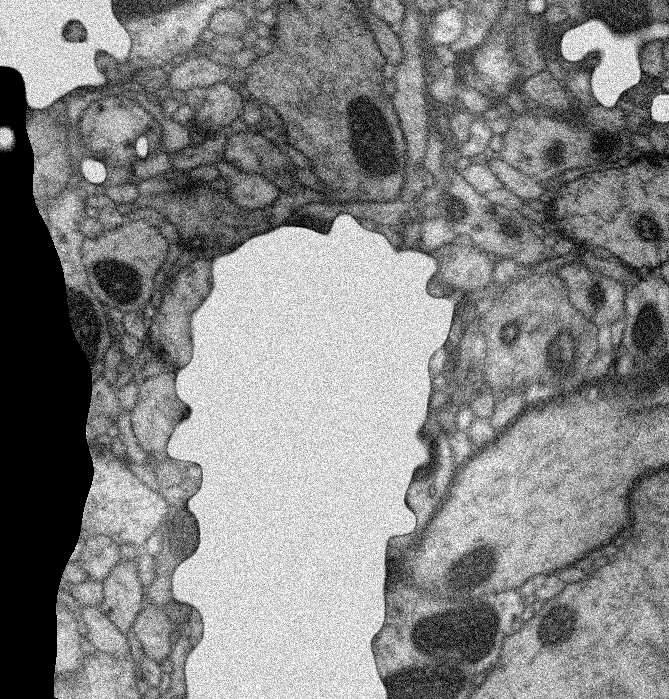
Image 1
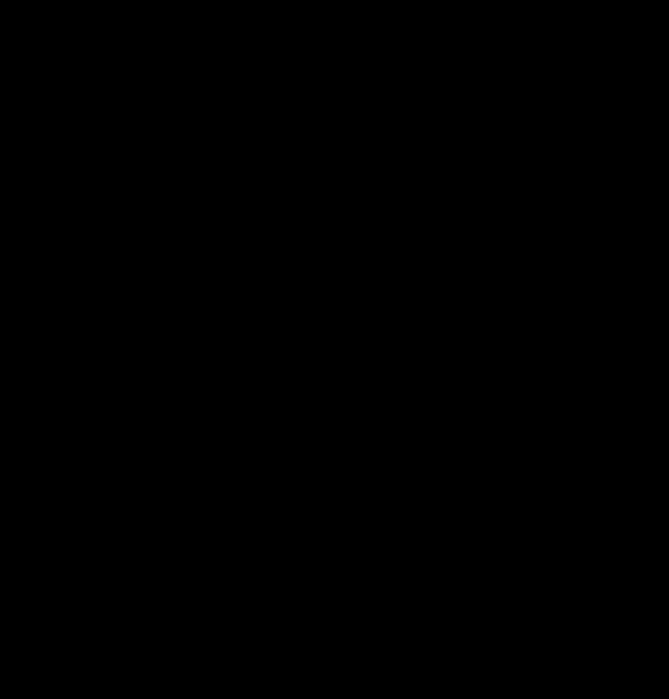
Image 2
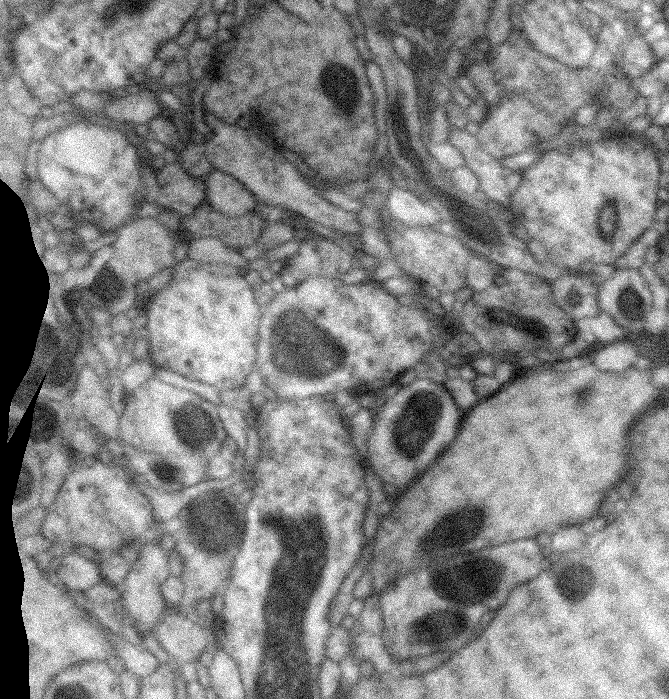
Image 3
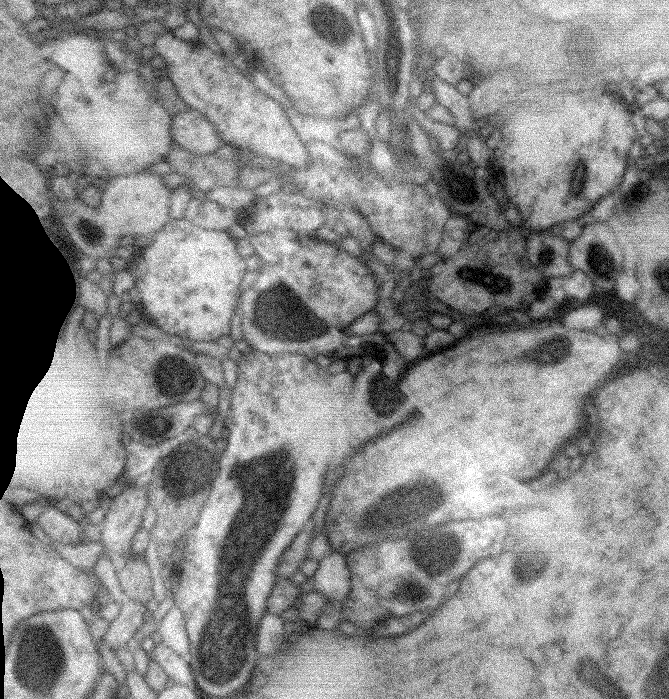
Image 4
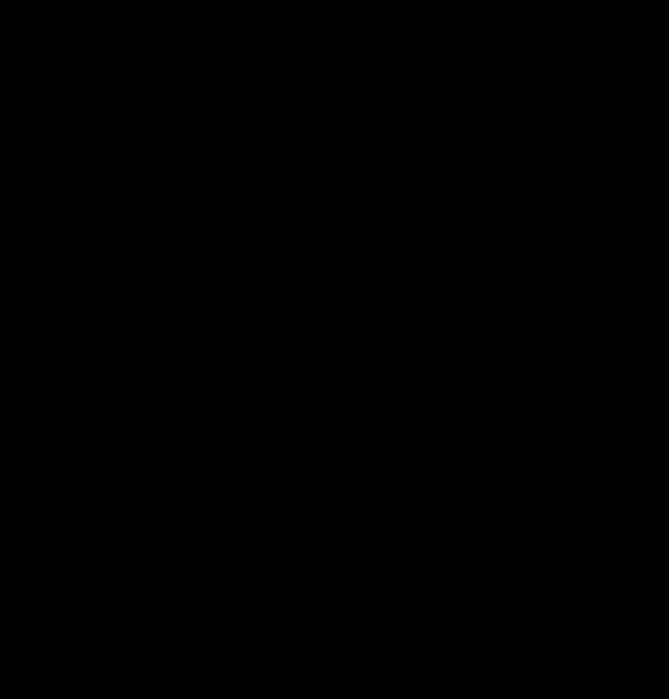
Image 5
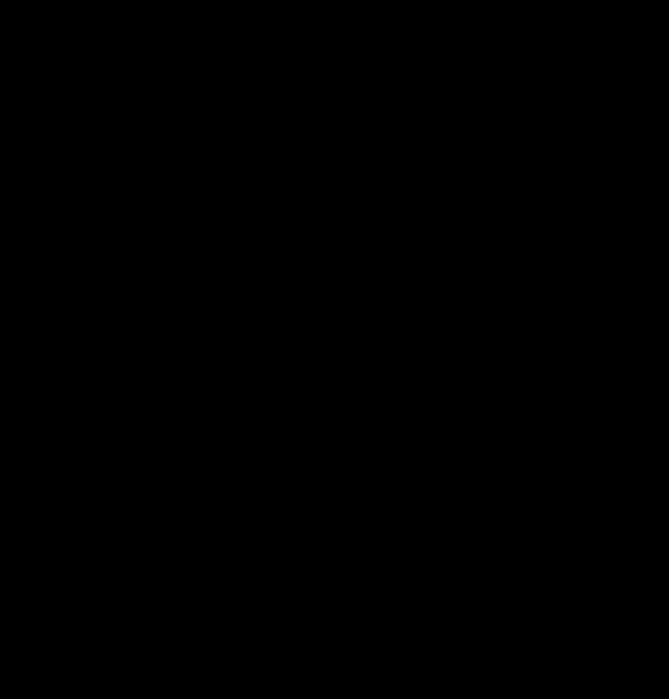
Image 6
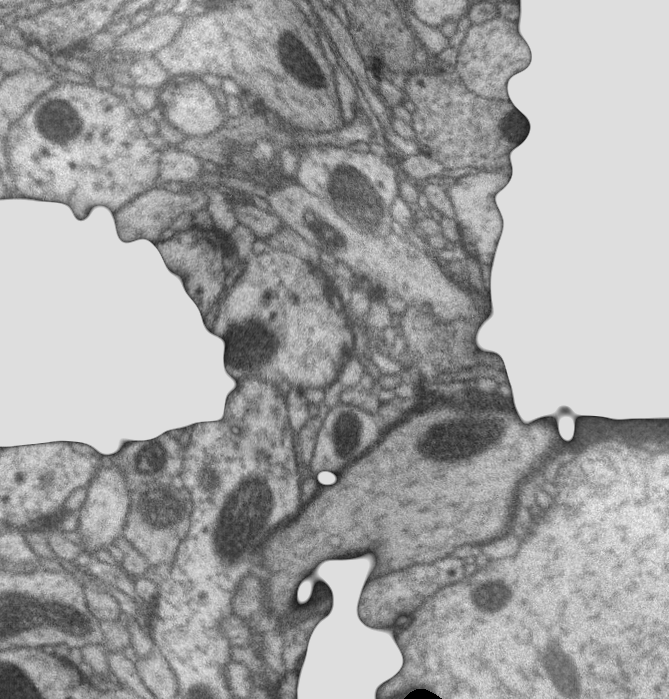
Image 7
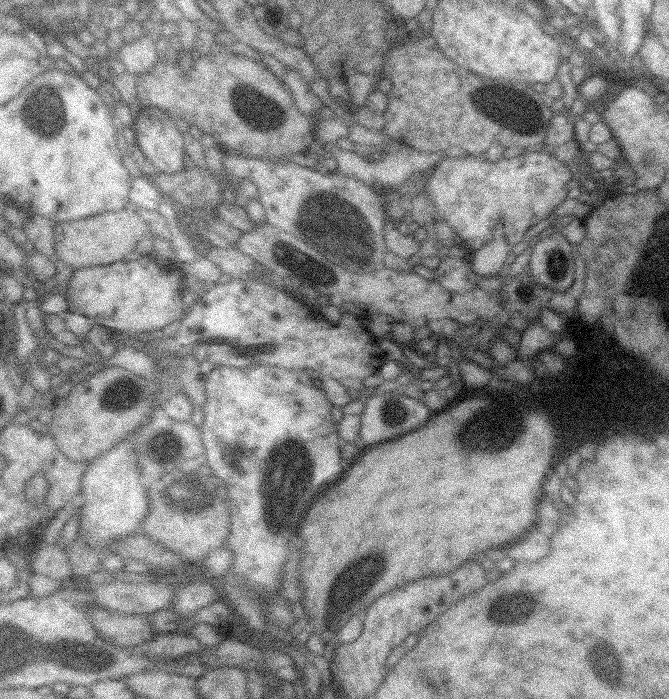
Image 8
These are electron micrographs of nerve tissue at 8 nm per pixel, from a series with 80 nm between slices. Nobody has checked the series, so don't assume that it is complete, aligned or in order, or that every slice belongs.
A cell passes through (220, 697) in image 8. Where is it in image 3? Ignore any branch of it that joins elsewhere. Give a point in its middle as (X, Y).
(225, 675)

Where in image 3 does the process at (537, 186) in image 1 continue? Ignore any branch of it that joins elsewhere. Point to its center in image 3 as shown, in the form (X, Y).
(494, 186)

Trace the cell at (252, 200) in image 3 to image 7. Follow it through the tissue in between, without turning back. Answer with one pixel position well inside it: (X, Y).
(181, 166)

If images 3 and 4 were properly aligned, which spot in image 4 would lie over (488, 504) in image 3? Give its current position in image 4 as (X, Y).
(458, 470)

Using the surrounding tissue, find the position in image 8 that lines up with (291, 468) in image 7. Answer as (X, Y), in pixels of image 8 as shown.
(328, 439)

